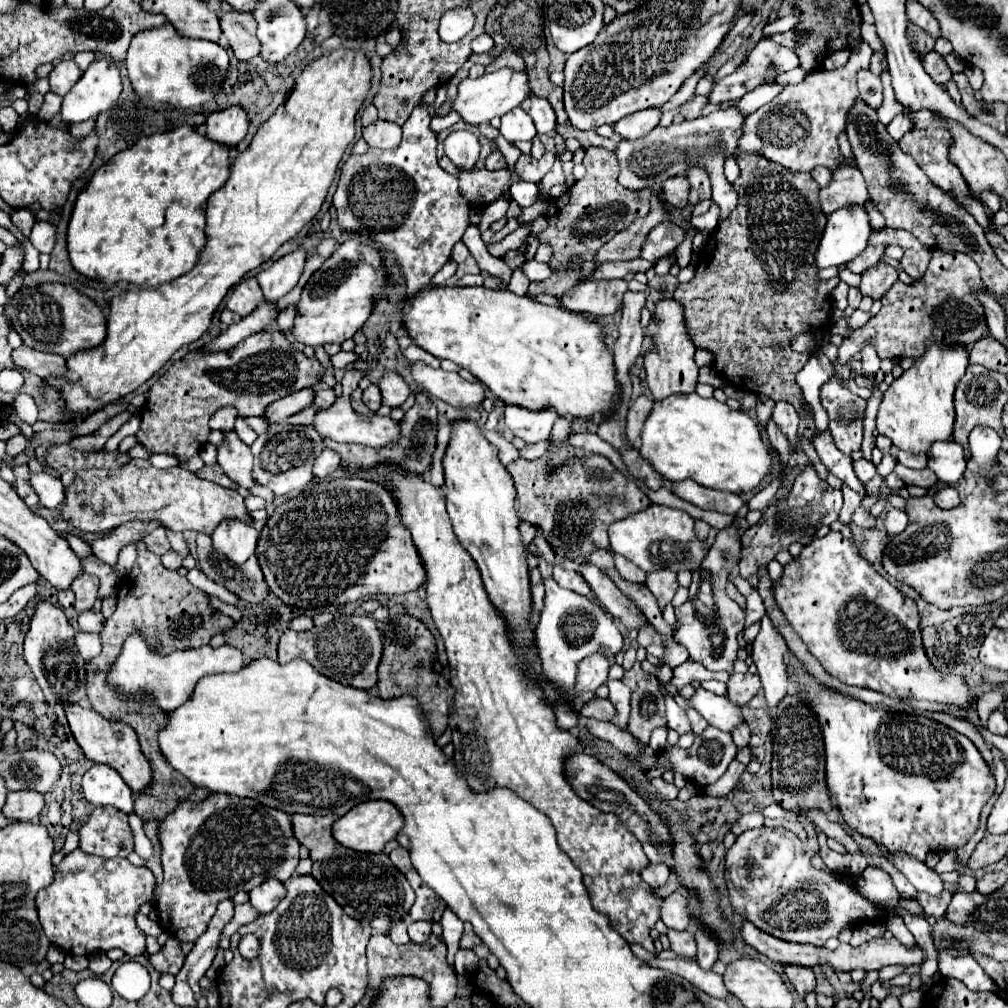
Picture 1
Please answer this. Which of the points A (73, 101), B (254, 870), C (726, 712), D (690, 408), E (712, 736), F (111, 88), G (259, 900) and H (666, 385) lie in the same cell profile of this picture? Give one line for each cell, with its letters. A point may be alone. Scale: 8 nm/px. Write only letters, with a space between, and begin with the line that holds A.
A F
B
C
D
E
G
H

